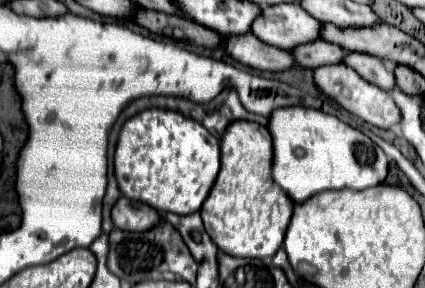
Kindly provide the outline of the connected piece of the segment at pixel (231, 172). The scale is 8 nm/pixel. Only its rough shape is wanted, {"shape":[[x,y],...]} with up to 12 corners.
{"shape":[[238,120],[202,206],[214,244],[272,258],[294,202],[272,136]]}

